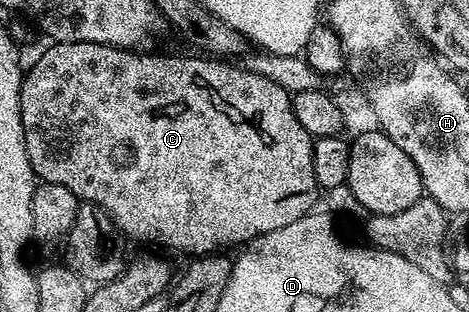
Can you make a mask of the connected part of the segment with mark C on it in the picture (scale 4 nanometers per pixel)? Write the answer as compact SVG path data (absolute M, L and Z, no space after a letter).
M55 42L50 46L52 48L45 49L36 58L35 65L32 68L26 69L21 86L21 126L25 126L25 150L29 150L29 162L33 166L36 177L42 183L65 186L69 190L73 190L73 194L79 197L80 201L95 204L101 210L105 210L109 214L109 218L119 227L124 237L131 239L132 236L133 239L140 240L143 244L160 244L161 247L172 248L175 252L188 252L188 257L196 258L206 256L208 253L227 250L230 244L246 246L261 234L269 234L269 230L281 230L281 226L289 226L289 222L297 222L297 218L309 215L316 207L315 199L319 195L321 196L321 189L313 170L315 140L305 130L305 126L301 126L301 122L297 122L297 114L293 114L292 93L285 91L281 86L277 86L277 82L269 82L269 78L265 78L261 74L253 74L248 68L244 68L238 63L228 62L223 58L204 58L199 54L191 54L195 56L150 56L147 50L114 48L108 44L94 44L93 42Z

